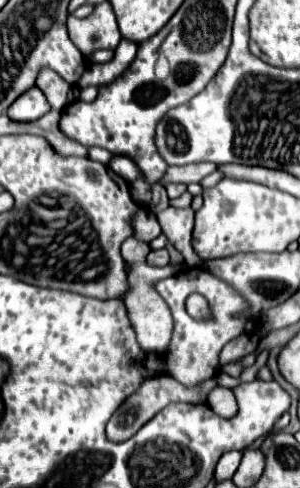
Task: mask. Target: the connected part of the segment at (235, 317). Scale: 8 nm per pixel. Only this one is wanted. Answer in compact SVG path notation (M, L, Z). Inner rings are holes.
M191 268L187 272L181 272L173 278L161 280L157 284L159 294L163 296L163 300L169 304L173 320L175 320L175 332L173 332L173 340L167 348L167 374L173 374L173 378L181 380L181 384L185 386L195 386L211 376L215 376L219 370L219 352L221 348L237 338L239 334L249 334L255 328L253 320L243 318L245 312L245 300L243 296L239 296L233 288L229 288L225 282L217 280L215 276L209 276L207 270L203 268ZM189 294L203 294L213 310L211 320L193 320L187 312L185 312L185 300Z

